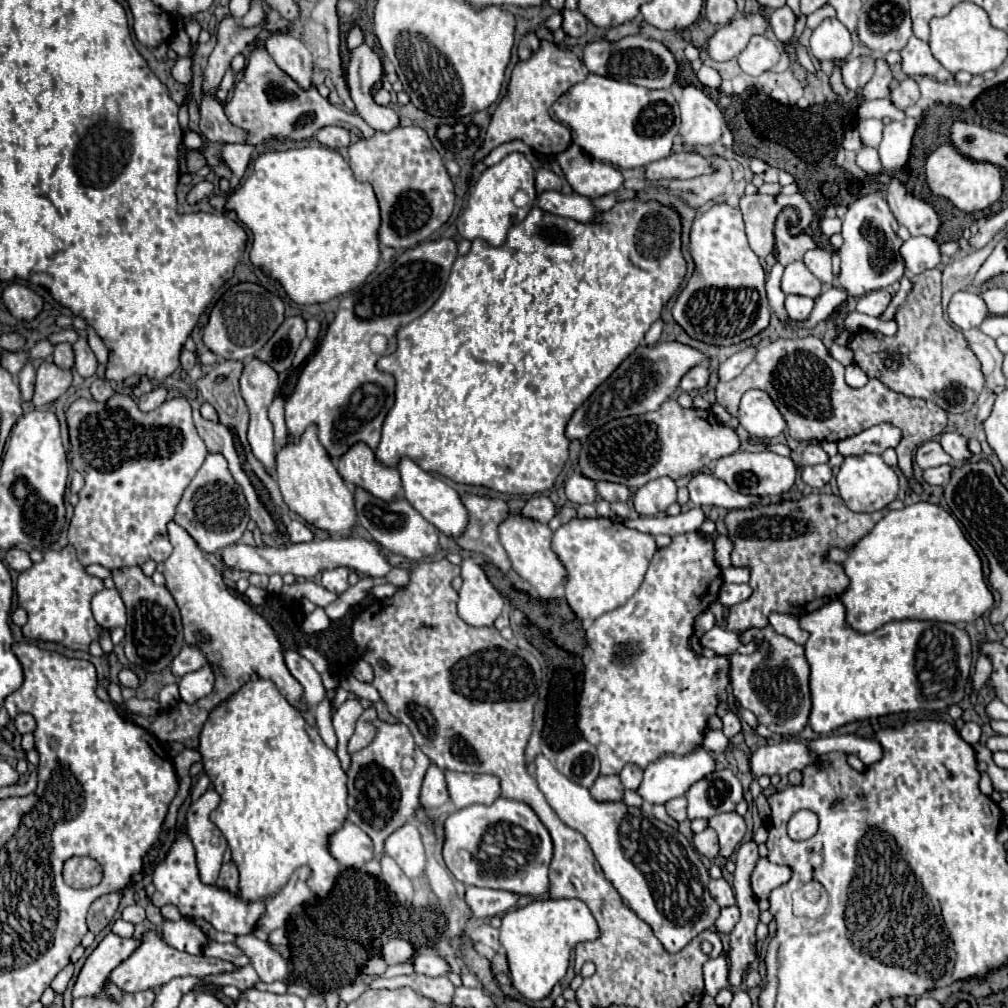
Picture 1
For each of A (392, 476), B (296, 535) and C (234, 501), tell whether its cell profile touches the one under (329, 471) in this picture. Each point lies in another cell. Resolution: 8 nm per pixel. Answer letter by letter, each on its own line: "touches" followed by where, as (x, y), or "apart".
A: touches (340, 473)
B: touches (306, 523)
C: apart

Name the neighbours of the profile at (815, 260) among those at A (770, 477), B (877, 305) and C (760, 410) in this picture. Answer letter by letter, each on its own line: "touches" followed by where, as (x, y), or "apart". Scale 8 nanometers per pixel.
A: apart
B: apart
C: apart

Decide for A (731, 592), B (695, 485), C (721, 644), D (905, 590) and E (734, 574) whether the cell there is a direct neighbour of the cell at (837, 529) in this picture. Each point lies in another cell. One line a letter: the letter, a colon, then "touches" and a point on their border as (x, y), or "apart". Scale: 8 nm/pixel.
A: touches (745, 599)
B: touches (746, 508)
C: touches (733, 629)
D: touches (849, 550)
E: touches (744, 566)

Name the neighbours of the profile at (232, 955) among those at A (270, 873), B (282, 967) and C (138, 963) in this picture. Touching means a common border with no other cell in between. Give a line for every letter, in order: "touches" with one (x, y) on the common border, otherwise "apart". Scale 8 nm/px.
A: apart
B: touches (243, 951)
C: touches (223, 959)

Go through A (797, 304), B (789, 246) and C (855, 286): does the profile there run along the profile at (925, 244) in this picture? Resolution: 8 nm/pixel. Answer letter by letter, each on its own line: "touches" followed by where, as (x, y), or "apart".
A: apart
B: apart
C: touches (902, 258)

